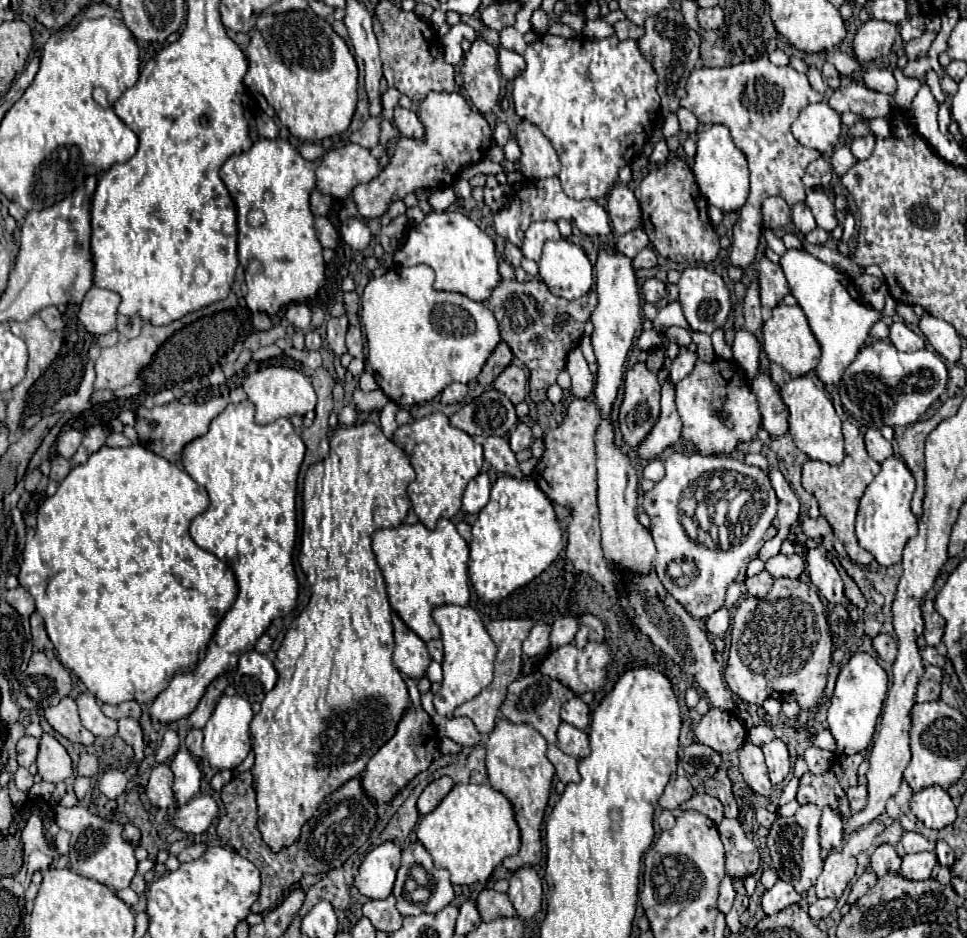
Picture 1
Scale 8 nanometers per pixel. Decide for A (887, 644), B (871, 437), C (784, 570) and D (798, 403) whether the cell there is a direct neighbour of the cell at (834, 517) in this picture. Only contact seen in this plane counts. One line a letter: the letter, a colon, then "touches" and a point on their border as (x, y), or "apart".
A: apart
B: touches (866, 450)
C: apart
D: touches (843, 449)

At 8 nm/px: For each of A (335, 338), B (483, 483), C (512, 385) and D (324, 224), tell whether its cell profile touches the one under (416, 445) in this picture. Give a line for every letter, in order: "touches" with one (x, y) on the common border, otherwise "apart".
A: apart
B: touches (466, 487)
C: apart
D: apart

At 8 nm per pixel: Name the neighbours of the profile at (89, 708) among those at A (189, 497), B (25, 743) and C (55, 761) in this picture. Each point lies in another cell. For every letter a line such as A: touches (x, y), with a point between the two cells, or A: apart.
A: touches (94, 696)
B: apart
C: apart

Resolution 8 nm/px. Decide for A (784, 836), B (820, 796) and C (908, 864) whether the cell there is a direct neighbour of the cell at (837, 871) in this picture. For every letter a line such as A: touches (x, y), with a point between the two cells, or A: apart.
A: touches (819, 874)
B: apart
C: apart

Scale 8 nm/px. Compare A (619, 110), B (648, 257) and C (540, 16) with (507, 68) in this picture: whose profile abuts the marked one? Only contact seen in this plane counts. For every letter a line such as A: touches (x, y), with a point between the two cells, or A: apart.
A: touches (522, 69)
B: apart
C: apart

